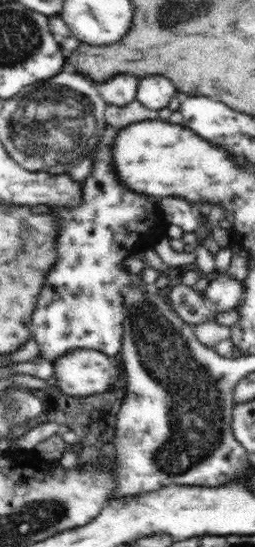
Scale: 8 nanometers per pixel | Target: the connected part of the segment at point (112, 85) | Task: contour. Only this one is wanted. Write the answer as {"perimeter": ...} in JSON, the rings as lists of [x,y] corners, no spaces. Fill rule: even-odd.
{"perimeter":[[[121,73],[98,83],[101,98],[108,104],[123,107],[136,100],[138,78],[134,75]]]}

